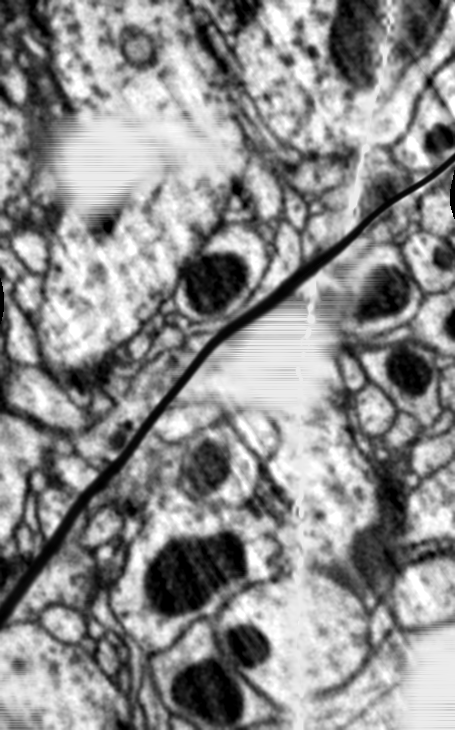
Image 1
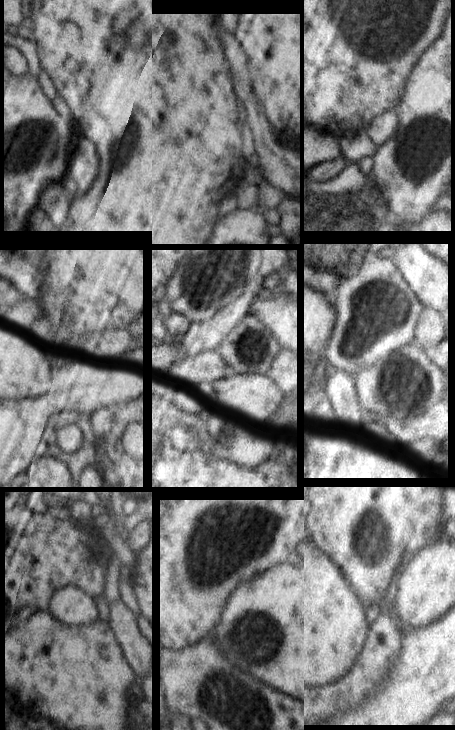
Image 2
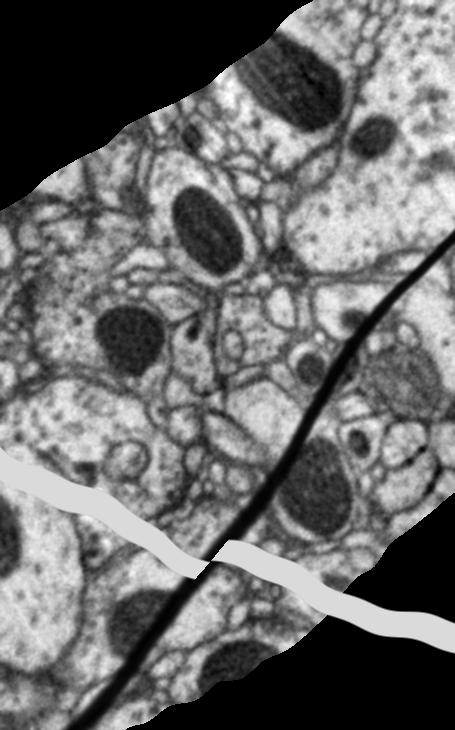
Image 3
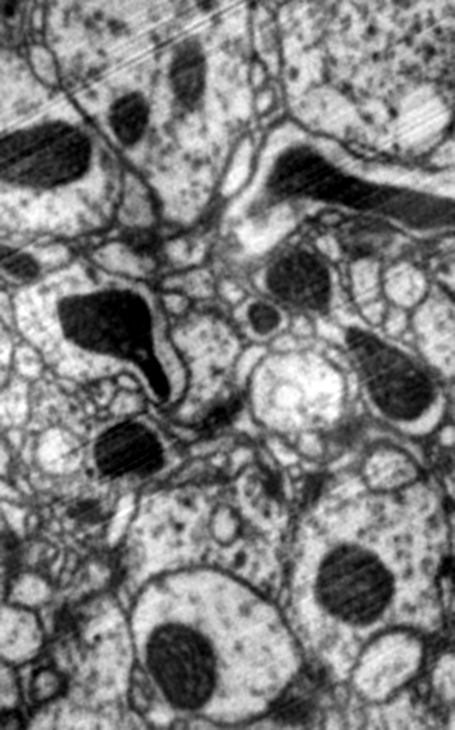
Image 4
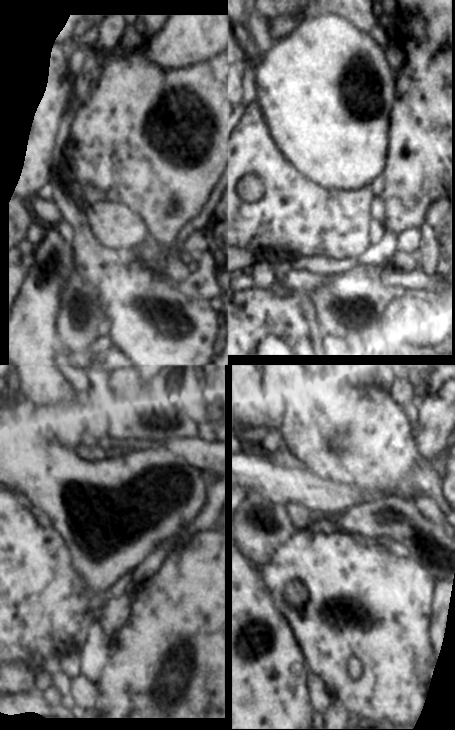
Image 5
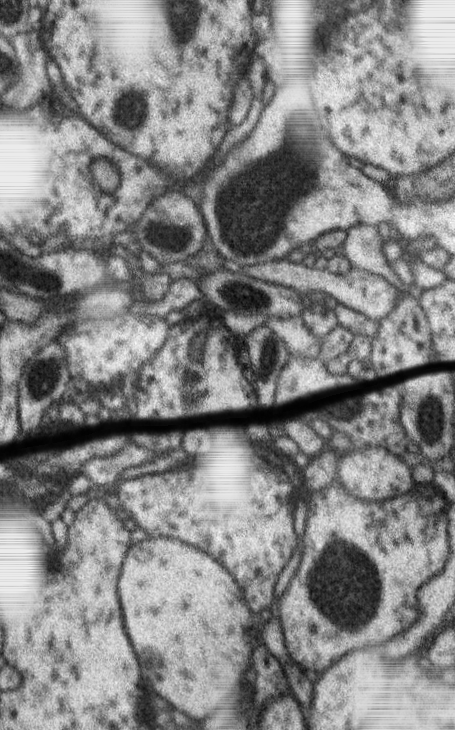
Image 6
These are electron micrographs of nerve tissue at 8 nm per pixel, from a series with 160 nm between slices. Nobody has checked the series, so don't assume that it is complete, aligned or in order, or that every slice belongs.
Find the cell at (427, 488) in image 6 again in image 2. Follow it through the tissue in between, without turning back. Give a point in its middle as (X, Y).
(376, 491)

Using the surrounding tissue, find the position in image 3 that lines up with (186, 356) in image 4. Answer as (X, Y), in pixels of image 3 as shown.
(233, 323)

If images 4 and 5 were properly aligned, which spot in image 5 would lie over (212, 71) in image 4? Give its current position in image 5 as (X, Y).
(155, 636)

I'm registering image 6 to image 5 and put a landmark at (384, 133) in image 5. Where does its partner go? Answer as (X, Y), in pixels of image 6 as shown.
(135, 614)

